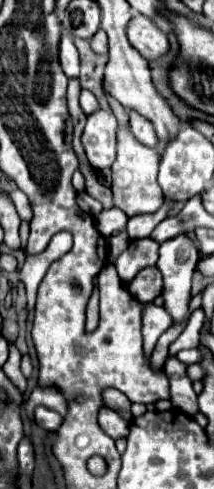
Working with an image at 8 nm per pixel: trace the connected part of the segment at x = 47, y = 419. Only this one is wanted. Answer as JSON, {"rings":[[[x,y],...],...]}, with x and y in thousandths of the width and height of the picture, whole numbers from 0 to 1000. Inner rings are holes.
{"rings":[[[173,832],[164,836],[164,865],[210,877],[210,881],[266,881],[285,873],[285,849],[220,836],[220,832]]]}

